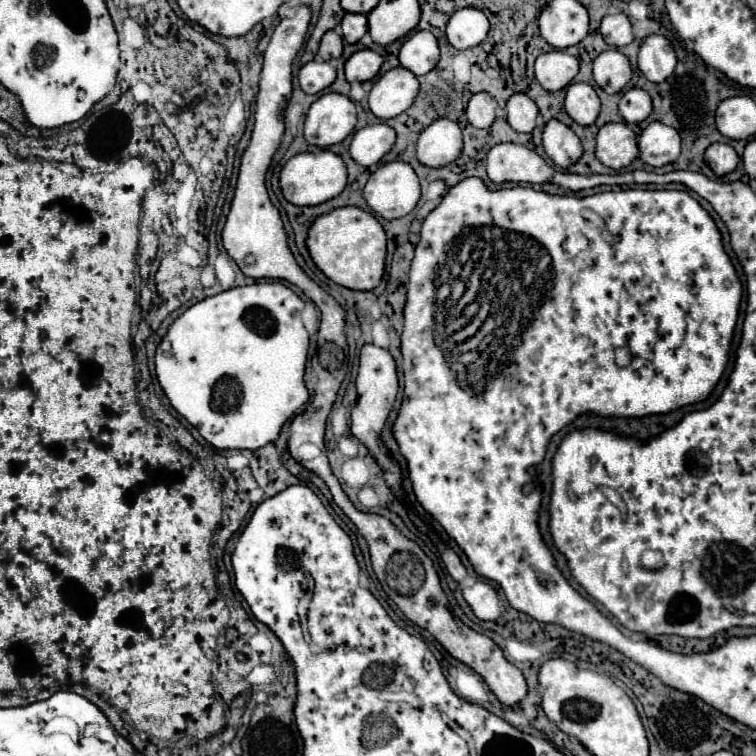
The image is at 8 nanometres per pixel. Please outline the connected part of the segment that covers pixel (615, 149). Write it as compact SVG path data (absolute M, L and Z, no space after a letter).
M606 123L596 135L596 157L610 169L628 167L638 157L636 133L626 123Z

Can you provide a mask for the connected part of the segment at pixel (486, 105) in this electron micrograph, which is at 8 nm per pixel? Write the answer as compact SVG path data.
M476 93L472 95L472 99L468 101L468 107L466 107L466 117L468 117L468 123L474 125L474 127L490 127L496 119L496 109L498 109L498 103L492 95L488 93Z

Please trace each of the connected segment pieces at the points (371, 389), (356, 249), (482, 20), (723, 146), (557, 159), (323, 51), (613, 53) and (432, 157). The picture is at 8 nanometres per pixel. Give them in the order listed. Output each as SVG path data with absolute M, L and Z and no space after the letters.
M364 345L360 351L360 367L358 367L358 377L356 377L356 389L358 389L358 401L352 407L352 435L368 447L372 457L378 461L380 469L384 471L384 479L388 487L394 487L402 481L402 471L400 465L394 463L394 459L388 455L388 449L380 441L380 433L384 429L384 423L394 407L394 399L398 393L398 375L396 375L396 365L392 355L376 345Z
M340 207L328 215L320 215L308 231L306 245L316 267L334 283L348 289L356 289L356 291L372 291L374 287L380 285L384 267L386 267L386 233L372 213L366 213L358 207Z
M466 7L458 9L446 27L446 37L456 49L470 49L480 45L488 35L490 23L480 9Z
M712 143L712 145L706 149L704 159L706 159L706 163L710 165L710 169L712 169L718 177L732 173L732 171L736 169L738 161L740 161L738 155L736 155L736 151L734 151L728 143Z
M556 119L546 123L542 139L544 139L546 155L562 169L572 167L582 155L582 145L580 145L580 139L576 137L576 133L568 125L564 125Z
M330 29L324 37L322 37L322 43L320 43L320 51L318 55L324 59L324 61L330 61L330 59L338 59L344 51L344 41L340 37L340 33L336 29Z
M616 49L604 51L594 59L594 81L606 93L618 93L632 79L630 61Z
M450 119L434 121L416 143L418 161L426 167L444 167L462 155L462 131Z

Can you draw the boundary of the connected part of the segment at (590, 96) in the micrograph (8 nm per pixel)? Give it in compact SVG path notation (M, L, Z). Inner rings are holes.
M572 83L566 89L566 113L578 125L592 125L600 113L600 99L588 83Z

